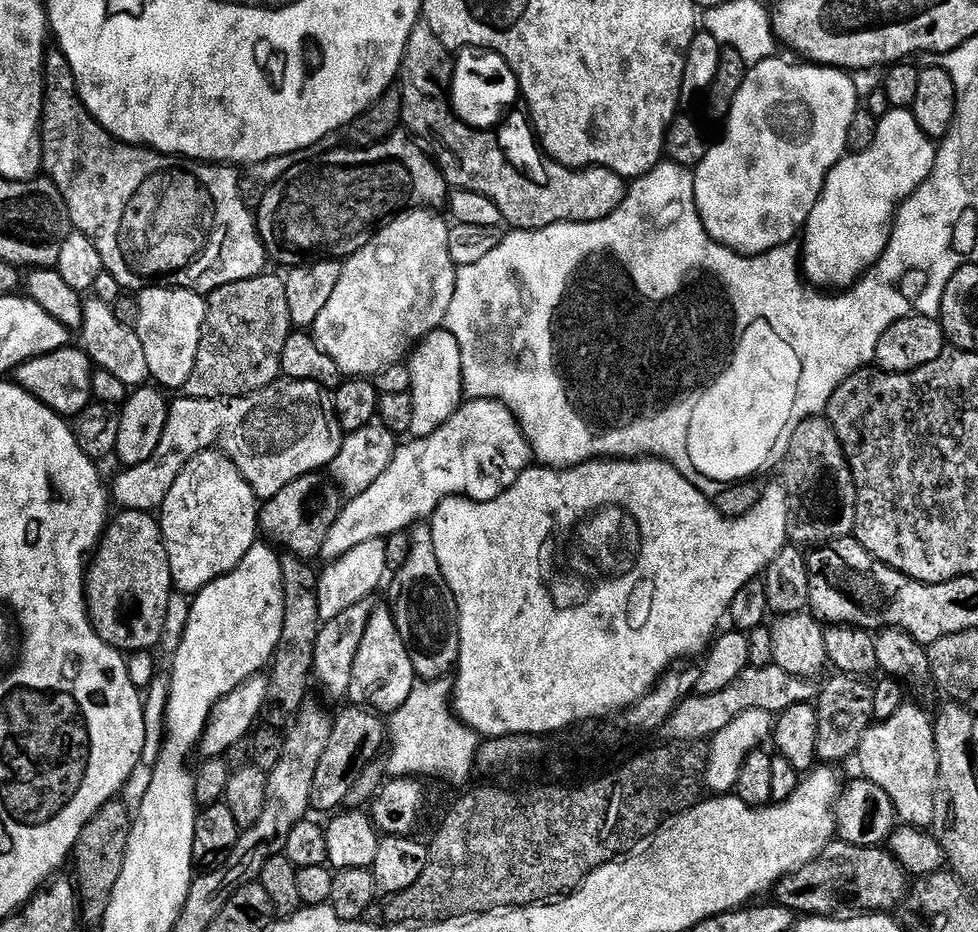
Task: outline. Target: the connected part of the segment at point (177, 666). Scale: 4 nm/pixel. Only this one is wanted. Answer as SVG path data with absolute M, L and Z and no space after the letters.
M268 542L256 543L233 572L210 582L201 592L195 593L191 600L192 609L189 612L187 609L186 612L181 644L171 657L172 681L168 684L168 709L164 712L164 724L176 741L165 742L164 752L168 756L195 753L216 703L229 696L239 684L244 684L250 677L263 673L275 657L284 622L282 566L277 549Z

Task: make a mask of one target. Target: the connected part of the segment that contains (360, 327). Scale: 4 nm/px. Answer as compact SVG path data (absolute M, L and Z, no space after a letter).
M409 210L391 221L388 233L383 233L384 240L377 239L375 242L367 244L362 250L358 250L347 260L343 261L341 270L341 278L334 288L334 294L330 297L330 302L323 307L319 314L315 325L314 335L318 346L326 354L330 354L330 358L334 358L334 366L338 366L338 370L348 378L375 378L380 372L386 370L390 366L399 364L409 359L410 353L424 337L429 336L432 332L437 331L443 325L446 314L450 310L450 302L454 298L454 290L456 289L456 273L458 267L451 260L450 250L448 249L448 233L450 224L447 219L436 216L432 210Z

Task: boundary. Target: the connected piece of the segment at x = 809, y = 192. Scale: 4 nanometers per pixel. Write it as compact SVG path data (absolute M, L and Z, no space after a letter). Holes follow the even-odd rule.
M773 58L771 60L763 60L761 64L753 64L747 69L742 86L738 90L738 94L734 98L734 102L730 106L726 117L726 125L728 129L724 132L724 137L715 145L714 143L709 147L707 154L702 158L702 162L696 169L694 169L694 194L692 199L696 205L696 212L700 215L700 221L704 227L705 234L714 242L718 242L722 246L726 246L732 252L739 252L741 256L761 256L763 252L774 250L783 244L791 245L792 239L801 235L802 229L808 222L808 215L814 210L814 206L820 197L820 191L824 188L824 179L828 177L828 171L840 161L845 155L846 145L848 143L848 127L853 118L856 117L858 111L858 93L854 87L854 80L851 75L839 68L826 68L821 66L816 72L812 72L816 76L810 76L810 82L818 88L814 94L814 100L804 100L804 62L794 62L794 64L787 64L784 60ZM782 84L786 84L786 88L790 88L792 84L792 96L796 94L800 100L804 100L810 106L810 112L814 112L816 118L814 126L768 126L766 116L770 112L770 108L782 98Z

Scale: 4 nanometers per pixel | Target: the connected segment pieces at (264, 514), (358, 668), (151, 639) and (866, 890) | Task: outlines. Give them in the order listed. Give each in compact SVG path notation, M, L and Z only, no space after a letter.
M313 474L290 482L272 500L263 501L258 512L258 528L273 545L287 550L293 556L314 558L320 556L320 547L330 534L330 526L340 517L342 493L327 475Z
M377 607L370 622L366 622L366 634L362 634L362 646L354 658L354 674L350 674L350 690L347 699L355 707L377 714L391 714L406 702L413 687L418 683L410 654L398 634L393 609Z
M152 518L149 524L124 524L121 528L115 522L109 523L86 568L88 616L99 636L111 648L119 648L125 654L155 649L155 644L157 646L162 641L167 608L173 597L174 585L170 574L170 562L159 519Z
M829 842L813 860L801 868L794 869L788 876L783 876L774 886L775 903L781 908L791 908L793 913L810 916L830 916L844 910L888 910L888 907L901 899L904 888L905 869L889 851L883 847L864 847L843 842Z

